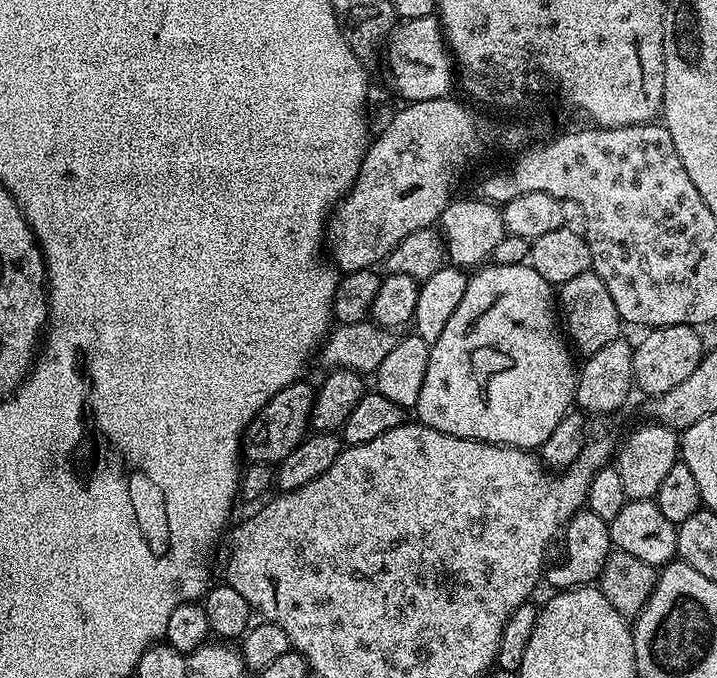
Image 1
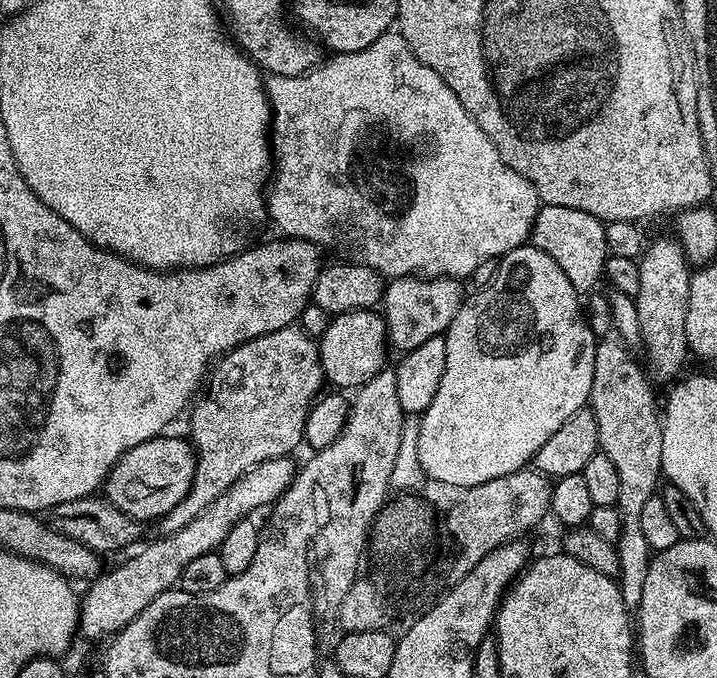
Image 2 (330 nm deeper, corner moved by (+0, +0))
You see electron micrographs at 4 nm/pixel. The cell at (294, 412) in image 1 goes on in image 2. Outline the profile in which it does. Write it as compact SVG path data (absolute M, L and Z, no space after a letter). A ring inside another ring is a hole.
M161 434L146 442L138 442L108 471L106 481L106 499L132 520L139 522L159 521L186 494L192 485L196 473L196 449L187 439L179 440L176 436Z

